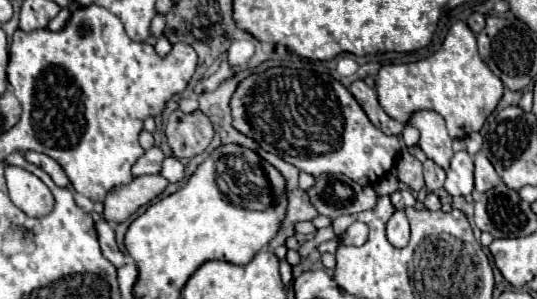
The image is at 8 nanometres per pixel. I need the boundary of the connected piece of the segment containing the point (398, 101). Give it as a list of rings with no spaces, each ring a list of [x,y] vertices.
[[[463,21],[451,25],[441,49],[431,57],[415,63],[383,65],[377,73],[377,97],[389,117],[407,123],[419,109],[435,111],[445,119],[449,137],[457,139],[483,127],[485,119],[495,111],[503,89],[501,79],[481,61],[475,33]]]

